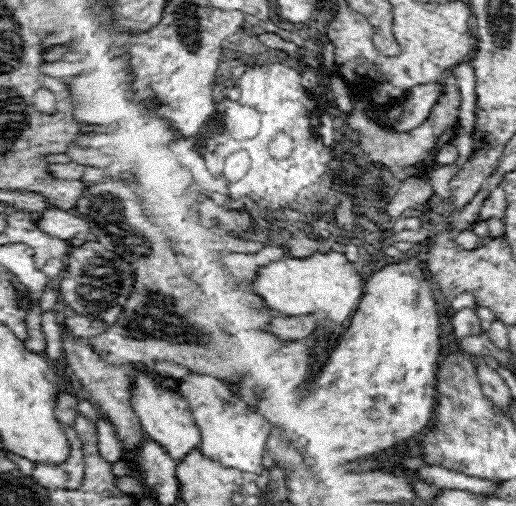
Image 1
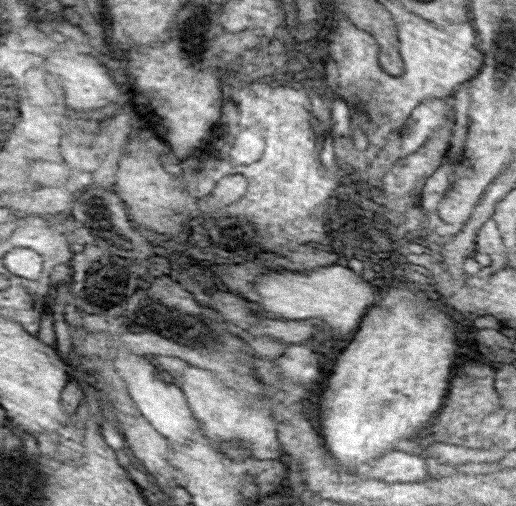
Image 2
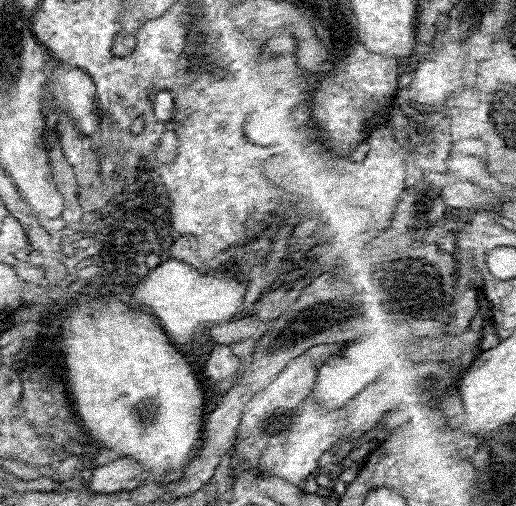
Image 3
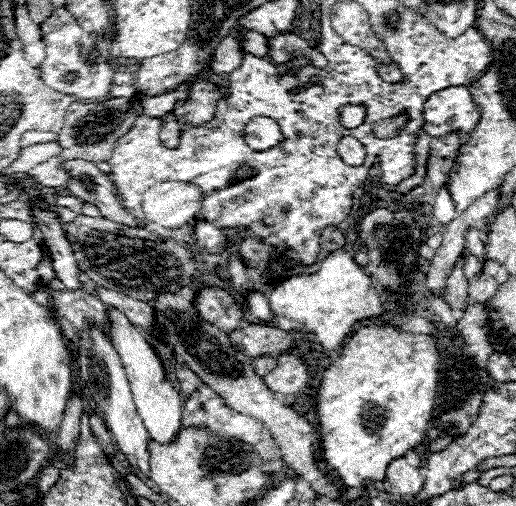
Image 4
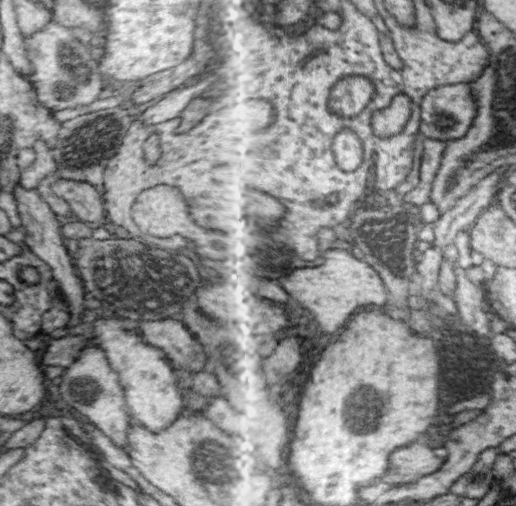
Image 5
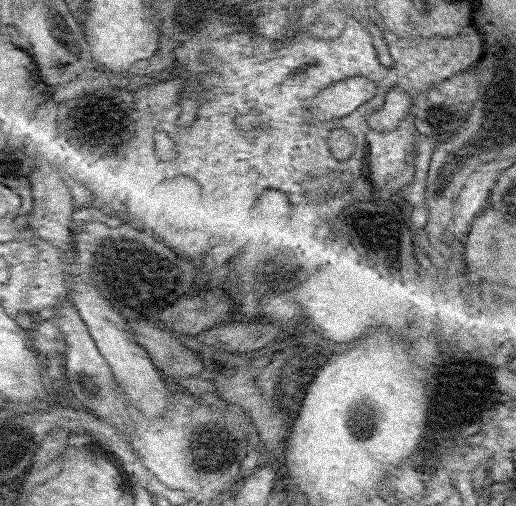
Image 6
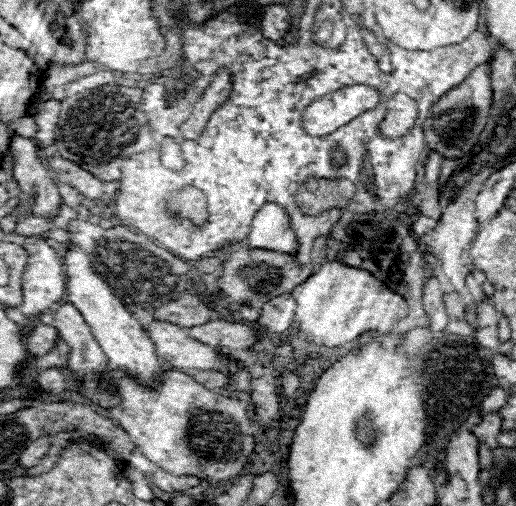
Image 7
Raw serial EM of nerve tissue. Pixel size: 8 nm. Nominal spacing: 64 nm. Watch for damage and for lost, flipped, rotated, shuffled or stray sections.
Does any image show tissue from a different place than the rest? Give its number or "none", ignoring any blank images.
none

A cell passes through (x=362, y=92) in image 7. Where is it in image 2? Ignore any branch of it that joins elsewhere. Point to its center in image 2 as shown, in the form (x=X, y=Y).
(x=340, y=114)

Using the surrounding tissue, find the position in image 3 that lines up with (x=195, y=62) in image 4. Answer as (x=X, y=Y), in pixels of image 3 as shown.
(x=347, y=65)

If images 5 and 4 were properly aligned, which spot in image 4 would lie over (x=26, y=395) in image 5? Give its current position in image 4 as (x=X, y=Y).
(x=51, y=377)

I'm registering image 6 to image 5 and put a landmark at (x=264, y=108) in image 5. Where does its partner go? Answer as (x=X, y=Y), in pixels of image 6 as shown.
(x=257, y=115)

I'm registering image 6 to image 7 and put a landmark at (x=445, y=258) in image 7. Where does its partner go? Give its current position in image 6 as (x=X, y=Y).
(x=439, y=264)

